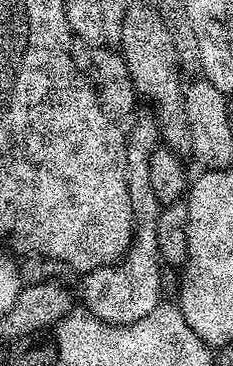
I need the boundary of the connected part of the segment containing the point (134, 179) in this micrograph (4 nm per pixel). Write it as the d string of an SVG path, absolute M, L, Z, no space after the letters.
M146 116L128 130L126 140L126 175L128 176L128 192L132 196L132 212L136 216L134 239L125 258L112 266L96 268L85 275L86 283L82 286L82 298L85 309L102 322L110 326L127 326L140 316L152 312L159 302L163 301L162 270L163 263L158 256L156 244L156 223L160 203L156 200L156 192L152 192L152 184L148 184L148 160L154 147L159 145L158 124L153 117Z

